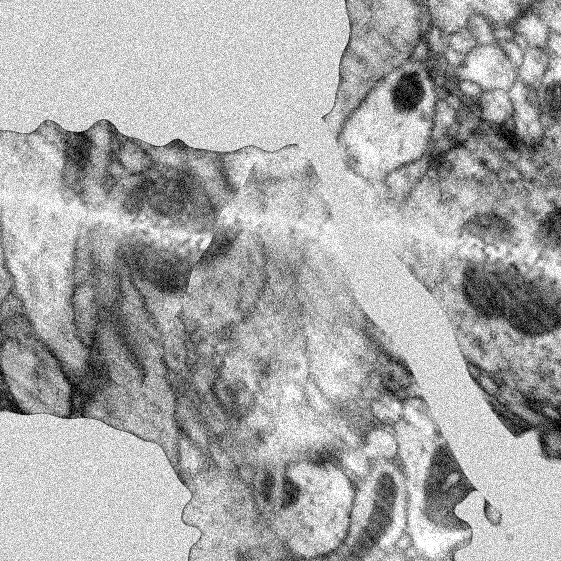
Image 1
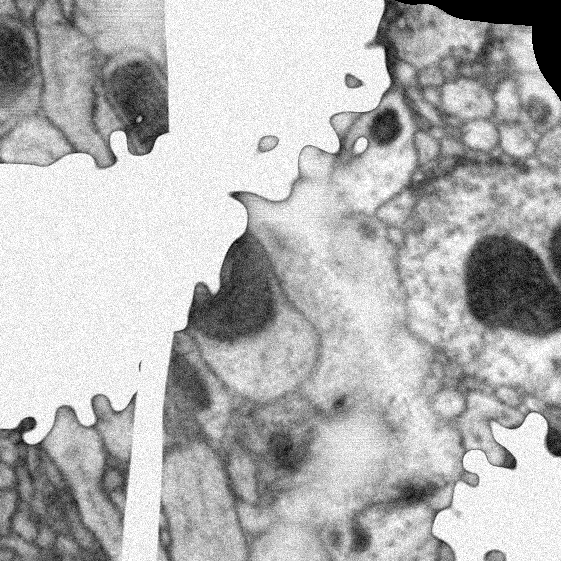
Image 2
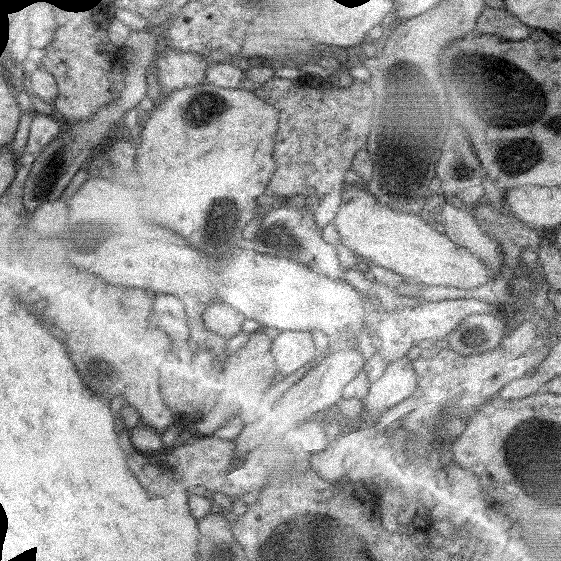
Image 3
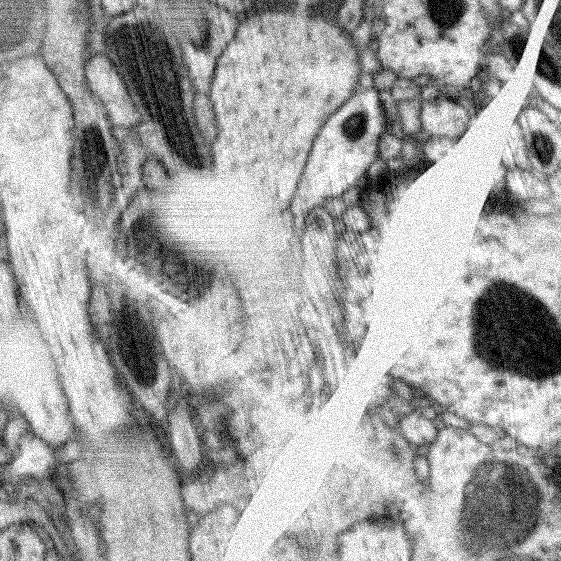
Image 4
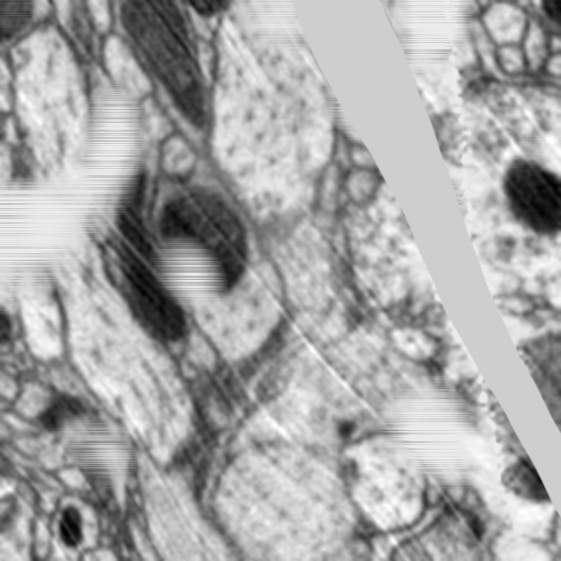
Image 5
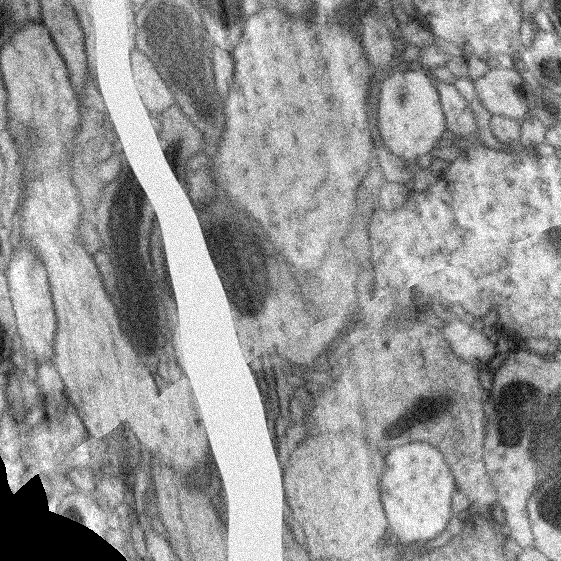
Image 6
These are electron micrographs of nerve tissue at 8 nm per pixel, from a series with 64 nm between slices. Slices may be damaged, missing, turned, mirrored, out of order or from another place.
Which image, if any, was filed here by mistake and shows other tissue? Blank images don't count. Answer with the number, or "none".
3

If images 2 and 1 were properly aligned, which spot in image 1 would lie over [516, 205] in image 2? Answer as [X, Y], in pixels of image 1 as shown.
[516, 183]

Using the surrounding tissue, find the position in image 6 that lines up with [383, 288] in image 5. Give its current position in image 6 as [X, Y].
[446, 289]

